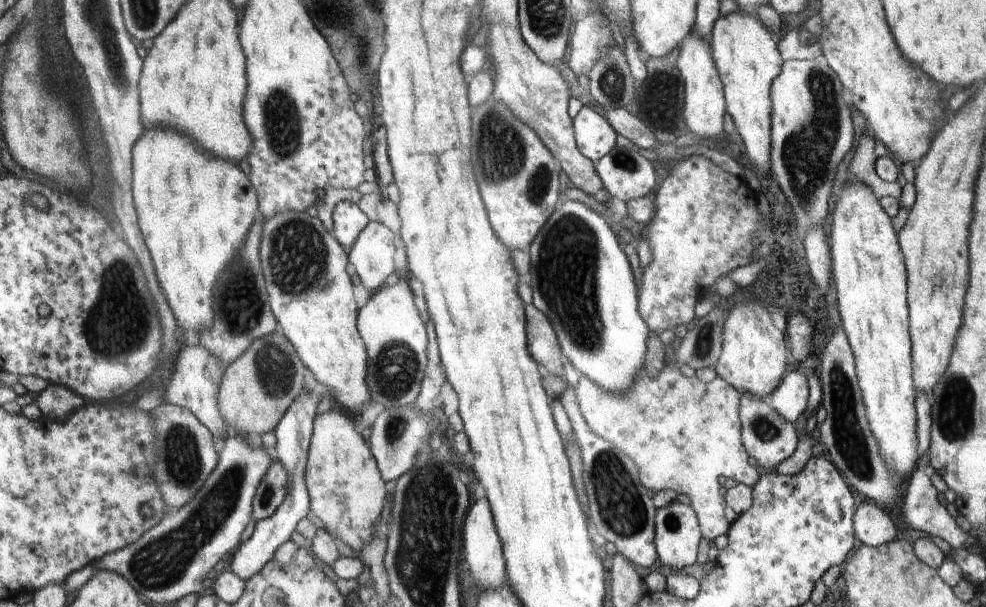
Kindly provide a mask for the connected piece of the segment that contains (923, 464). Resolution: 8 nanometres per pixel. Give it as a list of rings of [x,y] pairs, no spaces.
[[[926,452],[924,456],[919,456],[916,470],[910,475],[910,483],[908,484],[908,490],[906,490],[906,496],[904,496],[904,504],[901,506],[903,513],[904,524],[912,526],[913,530],[919,530],[930,534],[930,536],[939,536],[950,544],[952,550],[964,547],[969,533],[962,532],[956,524],[956,520],[952,517],[945,506],[942,506],[938,501],[939,492],[934,488],[932,481],[930,480],[930,473],[927,468],[930,467],[929,452]]]

